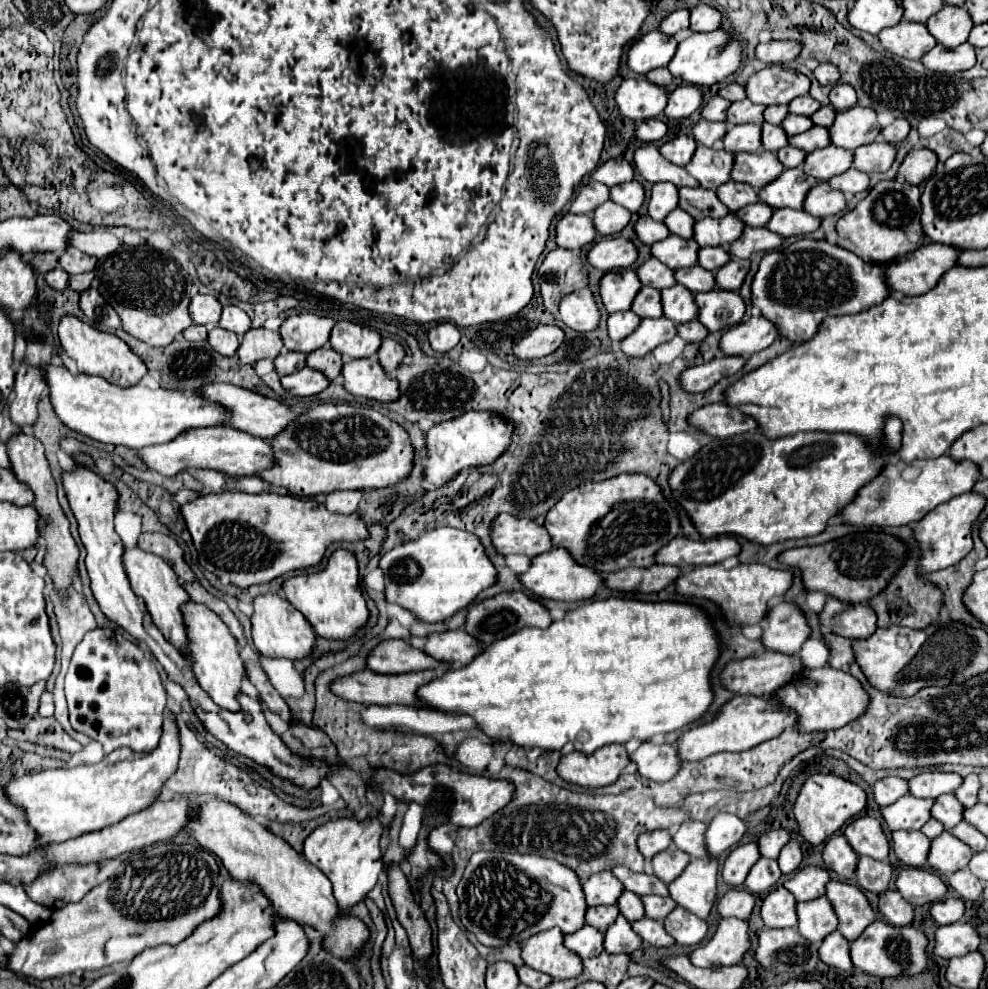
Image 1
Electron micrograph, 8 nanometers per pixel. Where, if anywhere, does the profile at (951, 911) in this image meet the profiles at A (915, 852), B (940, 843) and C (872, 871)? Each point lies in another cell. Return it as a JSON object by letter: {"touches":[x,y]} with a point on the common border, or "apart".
{"A":"apart","B":"apart","C":"apart"}

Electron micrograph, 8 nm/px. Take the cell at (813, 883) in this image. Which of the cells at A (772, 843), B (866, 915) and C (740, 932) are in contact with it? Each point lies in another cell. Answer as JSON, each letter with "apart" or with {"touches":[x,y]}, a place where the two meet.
{"A":"apart","B":{"touches":[825,886]},"C":"apart"}

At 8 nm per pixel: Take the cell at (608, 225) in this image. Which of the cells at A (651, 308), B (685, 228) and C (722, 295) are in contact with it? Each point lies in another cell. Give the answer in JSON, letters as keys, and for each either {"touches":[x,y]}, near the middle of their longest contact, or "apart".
{"A":"apart","B":"apart","C":"apart"}

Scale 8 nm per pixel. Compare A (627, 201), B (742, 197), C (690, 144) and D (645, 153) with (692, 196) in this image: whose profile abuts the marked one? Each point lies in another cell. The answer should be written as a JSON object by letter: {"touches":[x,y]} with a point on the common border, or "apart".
{"A":"apart","B":{"touches":[722,201]},"C":"apart","D":{"touches":[689,187]}}

